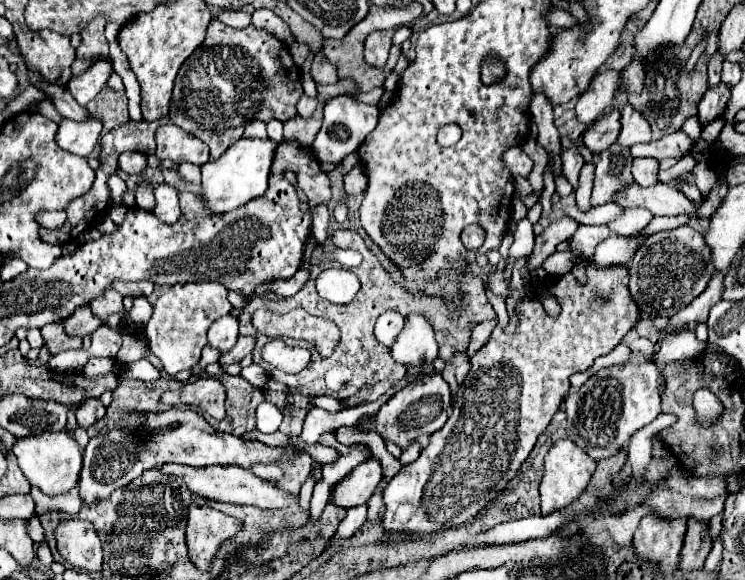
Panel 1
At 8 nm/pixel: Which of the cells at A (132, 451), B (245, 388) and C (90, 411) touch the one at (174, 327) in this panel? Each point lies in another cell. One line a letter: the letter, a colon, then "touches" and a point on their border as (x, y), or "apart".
A: apart
B: apart
C: apart

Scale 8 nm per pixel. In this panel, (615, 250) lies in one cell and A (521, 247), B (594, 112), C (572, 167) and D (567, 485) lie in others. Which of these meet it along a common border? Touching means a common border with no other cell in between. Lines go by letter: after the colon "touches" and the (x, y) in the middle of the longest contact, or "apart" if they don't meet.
A: apart
B: apart
C: apart
D: apart

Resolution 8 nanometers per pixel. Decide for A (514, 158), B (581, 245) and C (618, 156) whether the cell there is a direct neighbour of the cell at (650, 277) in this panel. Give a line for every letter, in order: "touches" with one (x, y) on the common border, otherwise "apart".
A: apart
B: apart
C: apart

